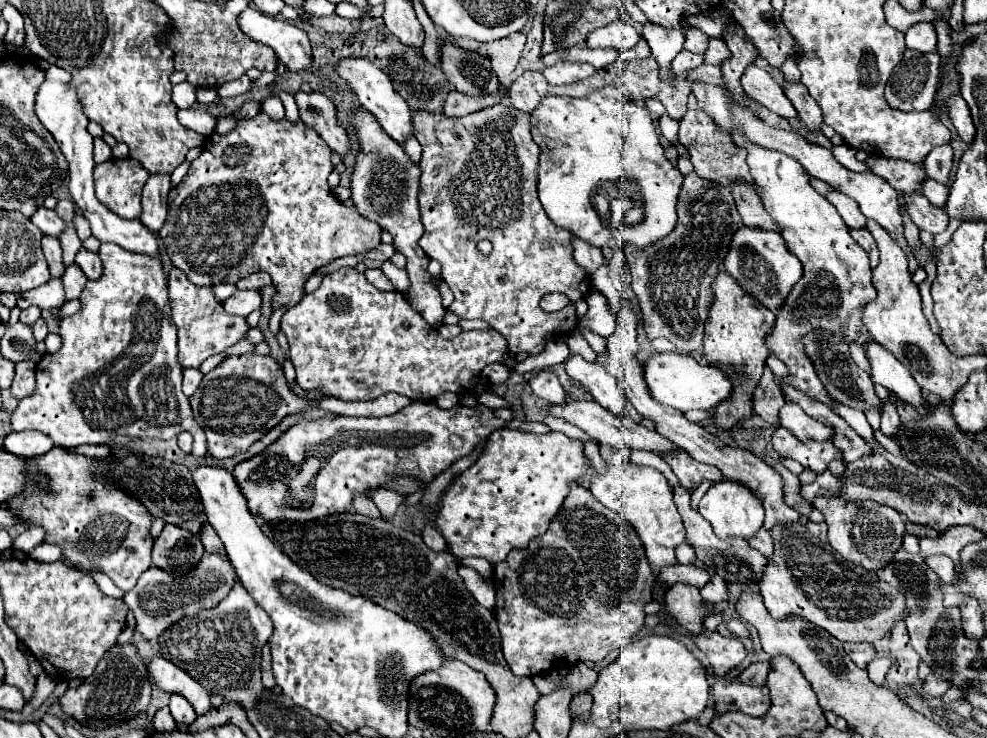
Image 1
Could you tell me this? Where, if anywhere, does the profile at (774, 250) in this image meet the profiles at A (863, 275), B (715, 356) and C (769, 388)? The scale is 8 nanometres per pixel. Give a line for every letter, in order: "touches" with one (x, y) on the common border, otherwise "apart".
A: touches (801, 265)
B: touches (747, 292)
C: apart

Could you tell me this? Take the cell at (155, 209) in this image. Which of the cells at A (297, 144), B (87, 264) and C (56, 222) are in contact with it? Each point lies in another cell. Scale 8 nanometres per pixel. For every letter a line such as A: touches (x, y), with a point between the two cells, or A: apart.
A: touches (166, 210)
B: apart
C: apart

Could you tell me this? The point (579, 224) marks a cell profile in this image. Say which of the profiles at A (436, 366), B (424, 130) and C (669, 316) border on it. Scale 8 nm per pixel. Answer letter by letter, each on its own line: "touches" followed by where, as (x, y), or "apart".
A: apart
B: touches (537, 182)
C: touches (671, 230)

